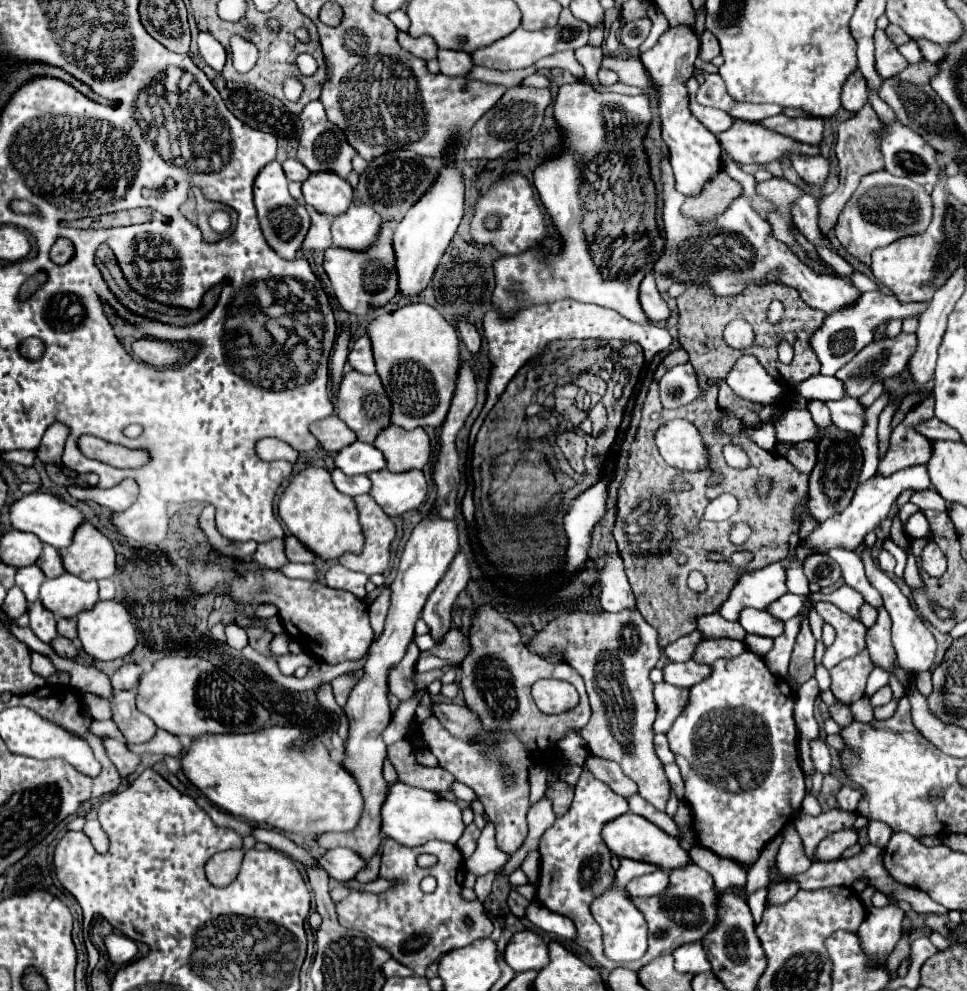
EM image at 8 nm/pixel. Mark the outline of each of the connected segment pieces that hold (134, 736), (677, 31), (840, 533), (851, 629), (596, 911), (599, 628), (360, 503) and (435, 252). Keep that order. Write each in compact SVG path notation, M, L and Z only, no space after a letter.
M133 690L131 692L115 692L115 696L111 700L111 712L113 712L115 724L119 726L119 730L123 732L127 742L145 744L157 732L153 720L143 716L135 708L135 692Z
M669 28L651 50L639 56L653 84L653 90L657 92L661 134L671 152L669 160L675 172L677 188L685 196L699 192L699 188L711 176L715 176L715 172L721 170L719 140L715 140L715 136L689 110L689 92L685 84L693 76L695 70L693 64L697 54L699 54L699 38L695 36L695 32L687 32L687 28Z
M925 464L915 466L915 468L905 468L903 472L895 472L895 476L889 476L889 478L875 474L869 482L859 484L859 488L857 488L857 492L855 492L855 498L853 498L853 502L847 506L845 512L841 512L841 514L833 516L831 520L823 522L821 528L815 530L815 532L809 536L809 540L799 546L799 550L797 550L797 554L795 554L795 560L803 562L807 556L811 556L811 554L813 554L813 552L811 552L811 546L813 546L813 548L829 548L829 546L833 546L833 544L839 542L839 544L843 544L845 548L853 548L853 550L855 550L855 548L863 542L863 536L865 536L867 532L871 532L883 518L887 518L887 514L889 514L889 510L891 510L891 504L897 500L897 496L899 496L903 490L907 490L907 488L925 490L925 488L929 488L929 486L931 486L931 482L929 482L927 466L925 466Z
M817 602L815 610L837 632L837 638L835 638L833 646L825 650L825 656L821 660L827 670L831 670L841 660L845 660L849 656L855 656L859 650L865 648L863 636L865 636L867 628L857 618L845 614L843 610L839 610L837 606L827 604L827 602Z
M621 858L621 866L615 870L613 884L609 886L607 892L597 896L595 902L591 904L591 914L599 922L599 926L603 928L605 954L611 960L617 960L617 962L639 960L647 950L647 922L645 922L641 910L635 904L631 904L631 900L625 892L625 886L627 886L629 880L633 880L637 876L643 876L643 874L651 874L653 870L655 870L653 864L643 864L643 862Z
M637 608L621 610L621 612L605 612L605 610L599 610L599 612L581 612L581 610L573 610L573 612L565 612L565 614L557 616L555 620L551 620L549 626L543 628L543 630L531 640L529 650L535 652L535 654L551 654L551 652L559 652L559 654L563 654L563 660L583 676L585 686L587 686L587 694L589 694L589 700L591 700L591 718L589 718L589 722L587 722L587 726L581 730L581 736L583 736L583 740L587 742L589 752L595 752L595 756L603 756L603 758L615 760L615 762L623 768L623 774L629 776L629 778L639 786L639 796L643 796L649 804L653 804L657 810L663 812L665 806L667 806L667 800L669 800L669 780L667 780L667 776L665 776L665 772L663 772L663 764L661 764L661 760L657 758L657 754L655 754L655 750L653 750L653 736L655 736L655 732L653 732L655 700L653 700L653 682L649 680L649 672L655 668L655 664L659 662L659 656L661 656L661 648L659 648L657 638L659 638L657 630L655 630L655 628L653 628L653 626L641 616L641 612L639 612Z
M369 494L355 496L353 500L361 516L363 532L367 532L367 544L361 556L341 556L339 564L367 576L383 574L389 568L389 546L397 532L395 524Z
M449 158L447 164L449 166L441 170L439 180L405 214L405 218L397 224L397 230L393 234L397 288L403 298L415 296L429 286L429 282L439 266L439 260L445 254L445 250L463 218L463 194L465 194L463 178L461 178L461 172L453 166L453 158Z

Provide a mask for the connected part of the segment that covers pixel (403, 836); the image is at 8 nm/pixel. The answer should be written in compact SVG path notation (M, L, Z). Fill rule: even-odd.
M397 780L387 790L387 798L381 808L381 834L393 838L403 846L421 846L429 840L447 840L457 844L465 826L461 820L461 808L449 800L439 800L437 794L413 788L401 780Z

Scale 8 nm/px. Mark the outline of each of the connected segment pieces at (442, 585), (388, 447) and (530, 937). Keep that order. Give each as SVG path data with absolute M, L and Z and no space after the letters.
M459 552L451 562L449 570L445 572L443 580L429 594L425 608L421 612L421 618L427 622L437 642L443 640L445 632L451 628L453 602L459 596L459 592L467 586L467 582L469 582L469 560L465 552Z
M391 426L385 428L373 444L385 454L391 472L423 470L431 458L431 438L423 428L405 430Z
M531 930L517 932L507 948L505 948L505 962L515 972L525 970L541 970L549 964L549 950L543 938Z

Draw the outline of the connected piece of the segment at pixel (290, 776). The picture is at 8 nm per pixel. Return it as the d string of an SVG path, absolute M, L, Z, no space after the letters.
M271 726L247 734L193 738L181 760L181 770L217 808L307 838L315 838L319 832L347 832L355 828L363 810L355 778L331 760L319 740L305 740L299 728Z

